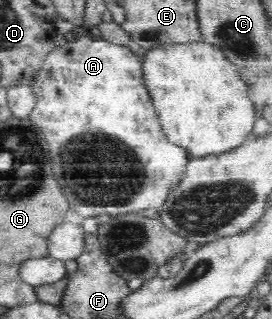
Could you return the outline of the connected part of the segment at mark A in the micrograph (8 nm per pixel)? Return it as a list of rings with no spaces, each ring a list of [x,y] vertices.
[[[79,37],[74,41],[67,41],[62,46],[54,47],[51,53],[47,54],[44,66],[38,72],[34,84],[31,86],[36,97],[35,107],[29,115],[30,120],[43,132],[46,142],[49,143],[49,155],[51,155],[51,165],[53,165],[53,173],[55,179],[59,181],[59,187],[63,191],[63,195],[69,201],[70,209],[76,211],[77,214],[87,217],[97,217],[103,214],[109,214],[112,217],[123,214],[139,214],[150,213],[152,210],[158,210],[163,207],[167,201],[169,194],[174,192],[180,183],[184,181],[187,164],[191,157],[179,145],[173,145],[165,139],[163,131],[161,131],[161,123],[159,123],[158,113],[154,106],[152,96],[147,88],[147,79],[145,77],[145,69],[143,59],[137,56],[128,47],[115,45],[114,43],[103,41],[102,39],[91,39],[91,37]]]

